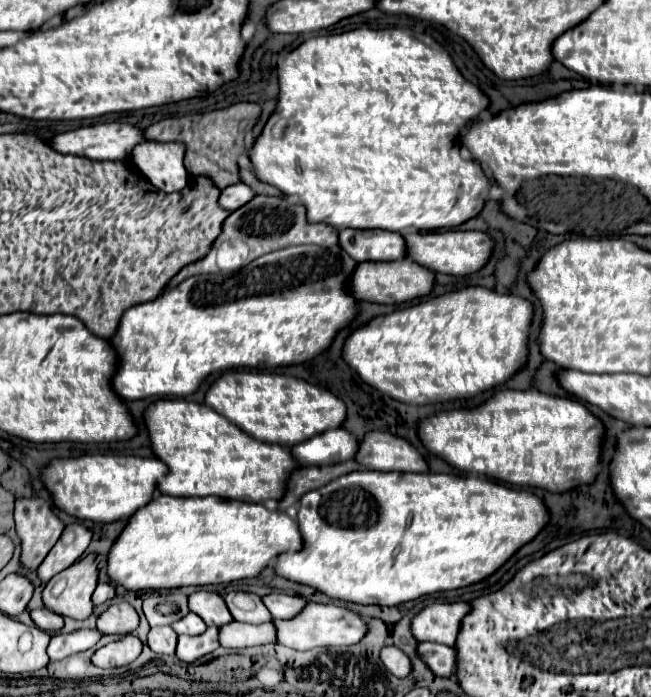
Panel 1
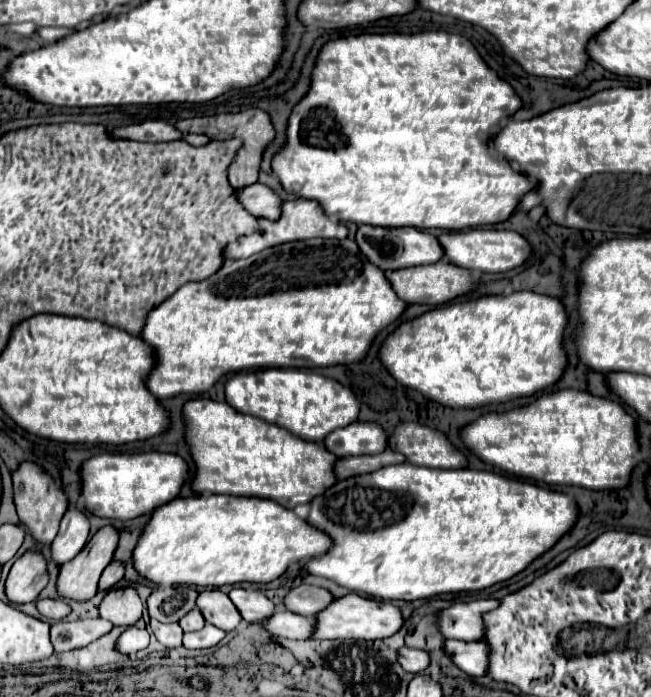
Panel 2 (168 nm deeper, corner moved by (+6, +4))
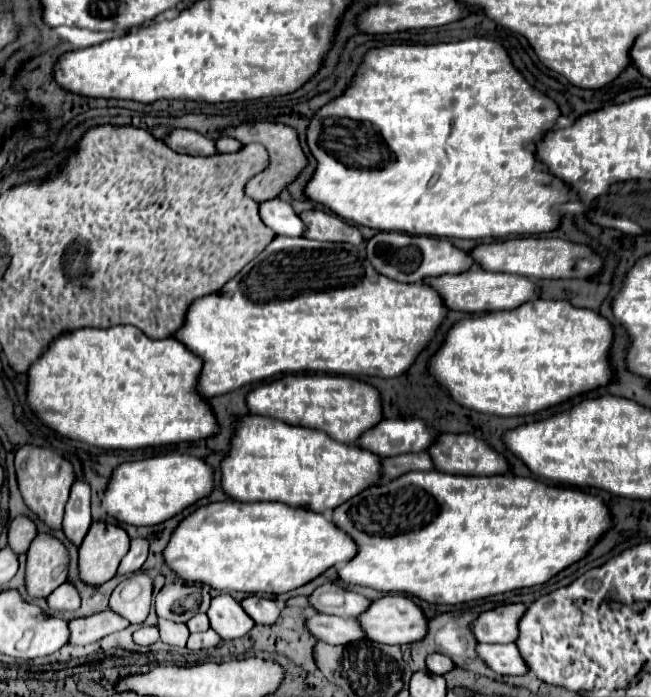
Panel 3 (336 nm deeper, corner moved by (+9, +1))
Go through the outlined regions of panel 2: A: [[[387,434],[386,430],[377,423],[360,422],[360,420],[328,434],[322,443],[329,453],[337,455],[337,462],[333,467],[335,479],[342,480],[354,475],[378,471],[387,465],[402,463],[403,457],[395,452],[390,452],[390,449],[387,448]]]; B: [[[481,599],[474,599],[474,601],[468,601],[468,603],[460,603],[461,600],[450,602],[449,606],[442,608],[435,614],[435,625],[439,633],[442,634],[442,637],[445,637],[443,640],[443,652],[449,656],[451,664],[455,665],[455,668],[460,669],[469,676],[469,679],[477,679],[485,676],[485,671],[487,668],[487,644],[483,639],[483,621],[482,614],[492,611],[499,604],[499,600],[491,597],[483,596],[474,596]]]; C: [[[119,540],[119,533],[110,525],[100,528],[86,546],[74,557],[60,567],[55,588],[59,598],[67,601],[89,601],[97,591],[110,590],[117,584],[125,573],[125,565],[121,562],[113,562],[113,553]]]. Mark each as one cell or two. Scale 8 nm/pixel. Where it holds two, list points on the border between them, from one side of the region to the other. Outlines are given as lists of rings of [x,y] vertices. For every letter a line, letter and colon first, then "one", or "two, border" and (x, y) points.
A: two, border (386, 448), (377, 453), (337, 458)
B: two, border (445, 639), (463, 640), (480, 640)
C: two, border (112, 562), (103, 569), (99, 576), (97, 590)

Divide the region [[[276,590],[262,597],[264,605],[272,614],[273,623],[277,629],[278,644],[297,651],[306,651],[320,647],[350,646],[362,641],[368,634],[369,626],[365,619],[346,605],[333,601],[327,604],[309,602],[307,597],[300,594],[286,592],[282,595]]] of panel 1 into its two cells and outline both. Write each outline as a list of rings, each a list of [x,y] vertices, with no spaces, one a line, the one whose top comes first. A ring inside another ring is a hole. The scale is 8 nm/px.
[[[276,590],[265,597],[262,597],[264,605],[270,610],[273,620],[289,620],[301,613],[309,599],[300,594],[286,592],[282,595]]]
[[[333,601],[327,604],[309,602],[301,613],[289,620],[273,620],[277,629],[278,644],[297,651],[306,651],[320,647],[350,646],[362,641],[368,634],[369,626],[365,619],[346,605]]]

